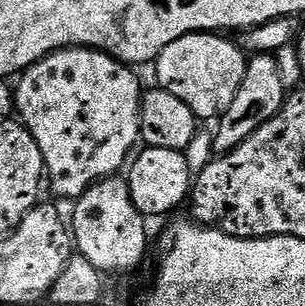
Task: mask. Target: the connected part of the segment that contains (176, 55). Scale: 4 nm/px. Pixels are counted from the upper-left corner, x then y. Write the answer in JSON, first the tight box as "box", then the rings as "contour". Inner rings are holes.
{"box":[155,32,248,120],"contour":[[[201,32],[174,40],[174,44],[164,49],[155,60],[155,85],[178,96],[178,100],[183,100],[197,119],[219,120],[226,108],[230,108],[248,67],[244,51],[233,39],[231,42],[228,38],[231,37],[221,36],[216,32]]]}

